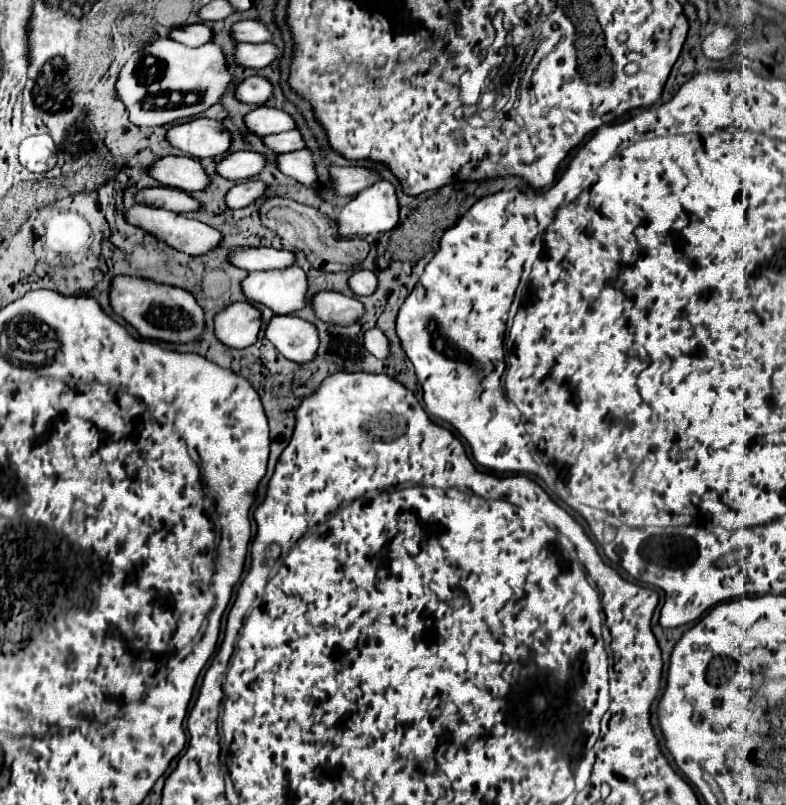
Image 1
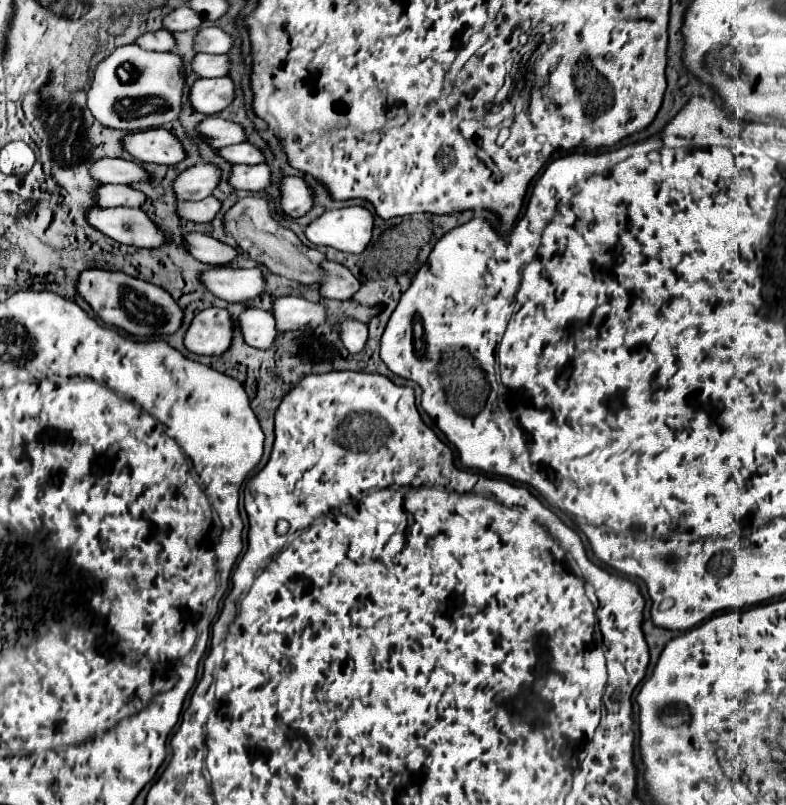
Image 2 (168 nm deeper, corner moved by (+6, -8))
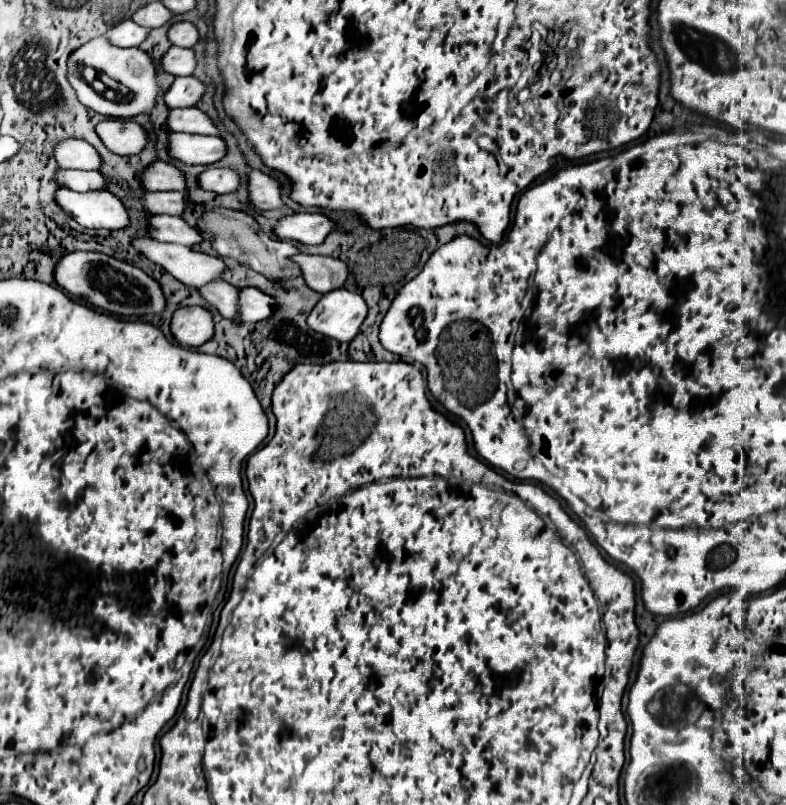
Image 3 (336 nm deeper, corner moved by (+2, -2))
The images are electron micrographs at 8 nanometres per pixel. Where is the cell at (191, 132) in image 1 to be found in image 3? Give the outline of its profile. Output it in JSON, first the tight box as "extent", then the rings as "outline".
{"extent":[95,119,147,155],"outline":[[[105,119],[95,125],[95,133],[101,137],[101,143],[117,155],[139,153],[147,143],[147,133],[143,127],[131,121]]]}

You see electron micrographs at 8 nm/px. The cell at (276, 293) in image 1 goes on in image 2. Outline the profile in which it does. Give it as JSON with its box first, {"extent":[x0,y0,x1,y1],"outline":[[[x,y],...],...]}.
{"extent":[203,267,265,305],"outline":[[[213,267],[203,275],[205,287],[227,303],[247,305],[265,293],[265,273],[261,267],[233,269]]]}

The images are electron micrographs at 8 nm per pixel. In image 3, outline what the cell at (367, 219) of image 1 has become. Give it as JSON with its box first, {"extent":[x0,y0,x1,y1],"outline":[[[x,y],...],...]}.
{"extent":[273,213,333,245],"outline":[[[293,213],[281,217],[273,225],[273,235],[279,239],[299,241],[303,245],[321,245],[331,233],[333,221],[321,213]]]}

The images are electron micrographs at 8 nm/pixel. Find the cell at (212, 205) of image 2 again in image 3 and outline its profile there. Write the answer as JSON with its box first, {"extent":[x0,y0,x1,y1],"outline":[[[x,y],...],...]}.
{"extent":[141,191,185,215],"outline":[[[157,191],[145,193],[141,199],[147,213],[165,213],[165,215],[181,215],[185,209],[185,197],[179,191]]]}

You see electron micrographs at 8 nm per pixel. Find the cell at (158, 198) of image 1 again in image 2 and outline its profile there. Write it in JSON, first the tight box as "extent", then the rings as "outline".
{"extent":[97,185,147,207],"outline":[[[103,185],[97,189],[99,207],[143,207],[147,195],[129,185]]]}

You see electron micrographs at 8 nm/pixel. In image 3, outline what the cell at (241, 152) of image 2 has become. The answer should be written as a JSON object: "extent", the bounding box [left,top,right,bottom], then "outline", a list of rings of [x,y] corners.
{"extent":[167,133,225,165],"outline":[[[169,133],[167,153],[185,165],[211,165],[225,155],[225,141],[213,135]]]}

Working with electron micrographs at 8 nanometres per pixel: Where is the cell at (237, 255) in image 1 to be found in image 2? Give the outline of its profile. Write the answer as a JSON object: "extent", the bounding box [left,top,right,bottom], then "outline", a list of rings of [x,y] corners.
{"extent":[185,233,237,265],"outline":[[[191,233],[185,237],[187,239],[187,249],[189,253],[199,259],[205,265],[231,265],[237,259],[237,249],[229,247],[227,243],[221,243],[219,239],[213,239],[203,233]]]}

